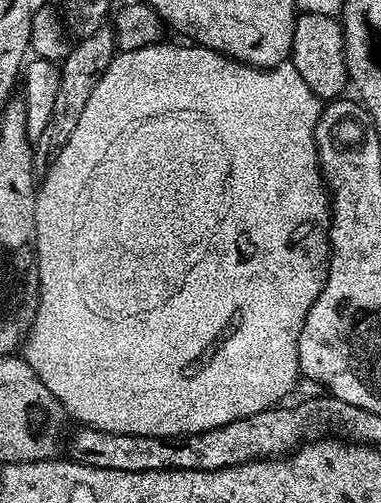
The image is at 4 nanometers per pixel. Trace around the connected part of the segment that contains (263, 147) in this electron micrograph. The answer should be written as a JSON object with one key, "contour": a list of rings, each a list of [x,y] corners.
{"contour":[[[159,42],[152,46],[144,46],[140,50],[118,52],[108,70],[96,82],[96,90],[92,90],[88,103],[84,106],[84,114],[80,114],[80,123],[68,142],[60,150],[51,167],[45,169],[45,176],[50,180],[50,192],[38,192],[36,198],[36,242],[34,253],[38,256],[38,316],[30,327],[30,335],[24,341],[24,359],[36,370],[40,382],[56,394],[58,401],[71,417],[78,418],[82,426],[99,428],[102,432],[112,434],[132,434],[133,436],[161,436],[177,438],[191,436],[208,430],[216,430],[220,426],[228,426],[228,422],[236,422],[240,418],[248,418],[252,414],[260,414],[266,408],[281,405],[282,400],[300,380],[298,371],[298,339],[304,326],[304,318],[308,318],[308,310],[312,310],[312,302],[324,290],[326,272],[330,269],[330,197],[326,181],[322,178],[322,170],[318,167],[318,151],[314,141],[316,122],[324,107],[323,101],[304,82],[293,62],[277,64],[275,68],[254,68],[251,64],[241,64],[230,56],[211,48],[203,48],[193,42],[182,42],[177,48],[174,44]]]}

